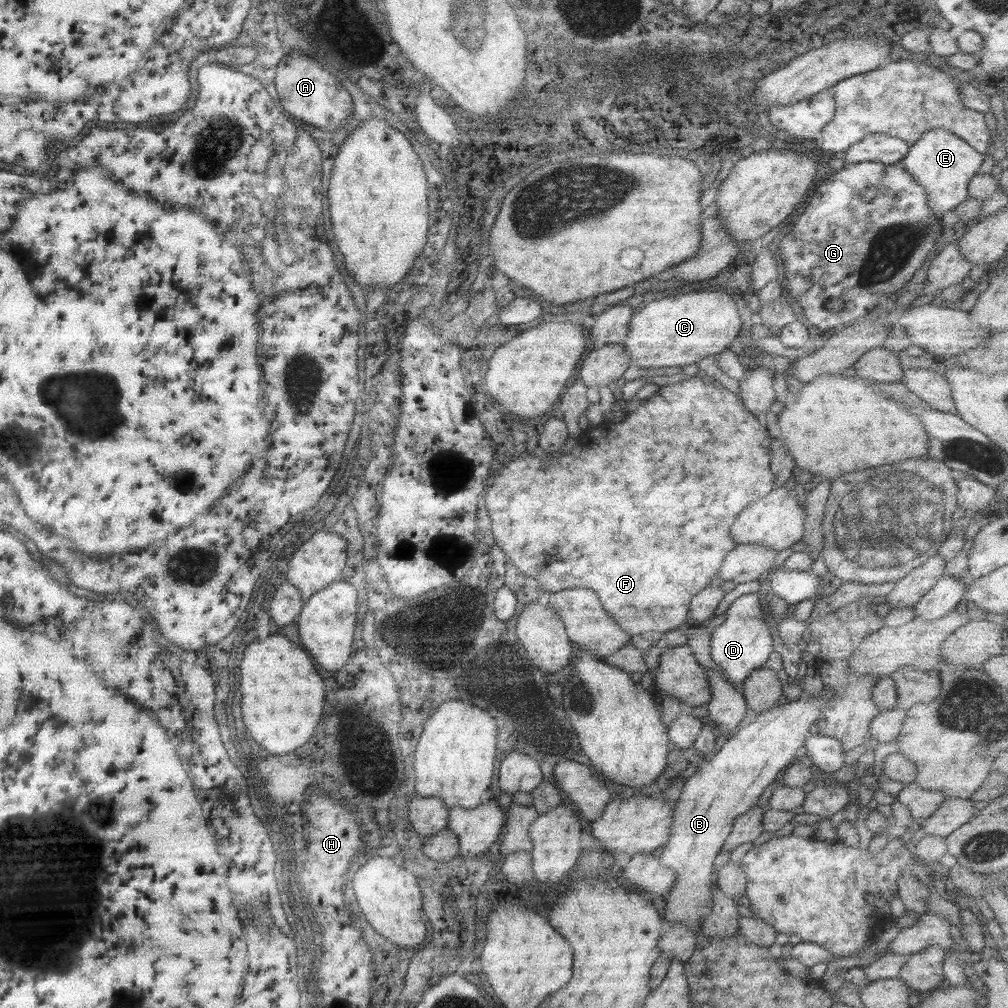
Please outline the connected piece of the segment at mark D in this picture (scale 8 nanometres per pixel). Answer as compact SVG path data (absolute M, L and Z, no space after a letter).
M758 593L737 597L725 611L725 621L711 629L710 658L724 674L724 679L737 688L754 670L763 667L772 652L771 637L763 620Z

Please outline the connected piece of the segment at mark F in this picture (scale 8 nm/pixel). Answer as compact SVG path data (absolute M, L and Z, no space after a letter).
M702 374L687 377L681 384L675 386L661 386L651 398L647 398L631 416L621 422L607 424L605 430L603 421L600 425L582 431L573 450L567 456L557 456L553 462L537 460L535 456L521 456L513 462L507 462L499 468L491 478L485 494L485 508L491 518L491 534L497 548L521 574L531 576L537 582L541 591L557 592L565 588L587 588L597 594L603 610L615 621L615 624L629 636L644 632L659 632L682 628L688 619L688 604L691 597L707 584L715 582L715 576L720 562L735 546L729 538L729 526L735 516L751 502L763 498L773 488L773 474L769 472L769 436L765 428L743 408L741 400L721 388L717 382Z

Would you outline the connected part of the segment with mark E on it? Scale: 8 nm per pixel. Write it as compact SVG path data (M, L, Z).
M931 129L908 145L905 156L896 164L925 190L925 202L936 217L941 218L943 212L953 209L968 198L968 182L979 172L979 165L985 158L957 135L943 129Z

